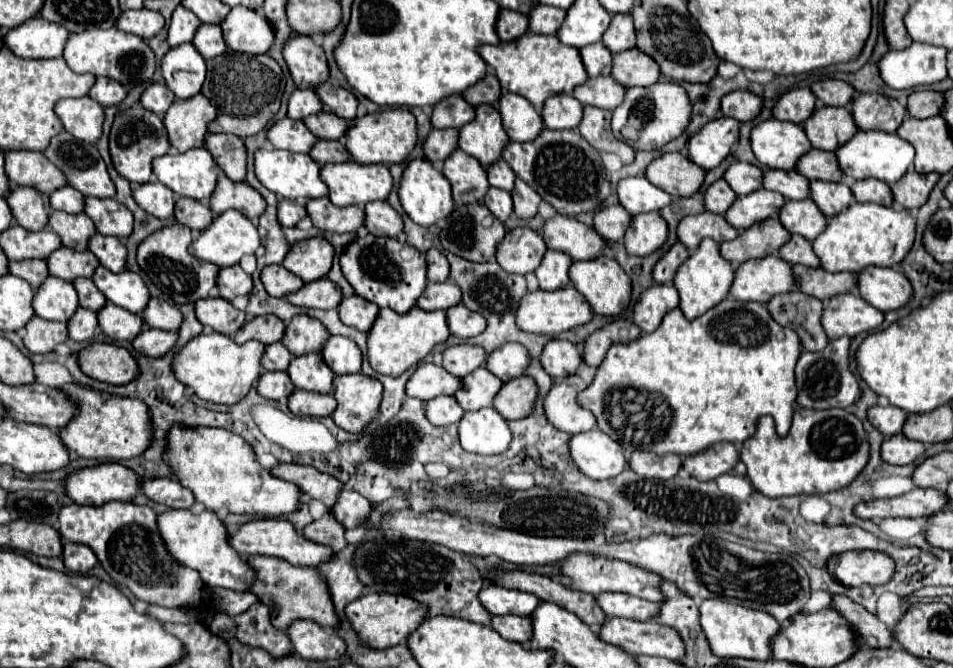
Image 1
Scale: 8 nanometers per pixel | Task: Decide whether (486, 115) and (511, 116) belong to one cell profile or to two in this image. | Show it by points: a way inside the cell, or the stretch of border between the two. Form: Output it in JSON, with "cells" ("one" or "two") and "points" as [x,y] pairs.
{"cells":"two","points":[[496,106],[502,119],[502,126],[504,127],[506,134],[508,135],[509,141]]}

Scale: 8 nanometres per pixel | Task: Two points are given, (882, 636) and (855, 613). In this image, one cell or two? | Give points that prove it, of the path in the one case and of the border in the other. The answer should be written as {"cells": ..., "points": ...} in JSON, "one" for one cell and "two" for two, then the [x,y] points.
{"cells":"one","points":[[868,627]]}

